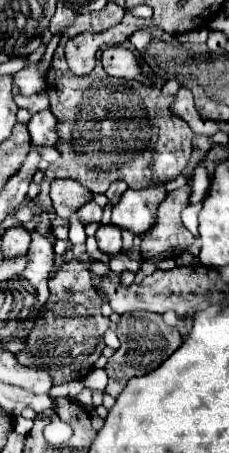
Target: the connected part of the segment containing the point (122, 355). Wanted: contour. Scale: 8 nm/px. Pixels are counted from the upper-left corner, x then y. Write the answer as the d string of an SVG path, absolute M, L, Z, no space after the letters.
M142 312L138 318L136 316L122 316L118 328L116 328L116 334L120 338L120 348L110 356L108 364L106 364L106 372L108 372L108 386L106 386L106 392L116 398L122 388L126 386L126 382L134 376L142 376L142 374L148 374L152 372L154 368L158 368L168 356L174 354L174 350L180 348L182 344L182 336L176 328L168 326L162 316L158 314L148 314L148 312Z

